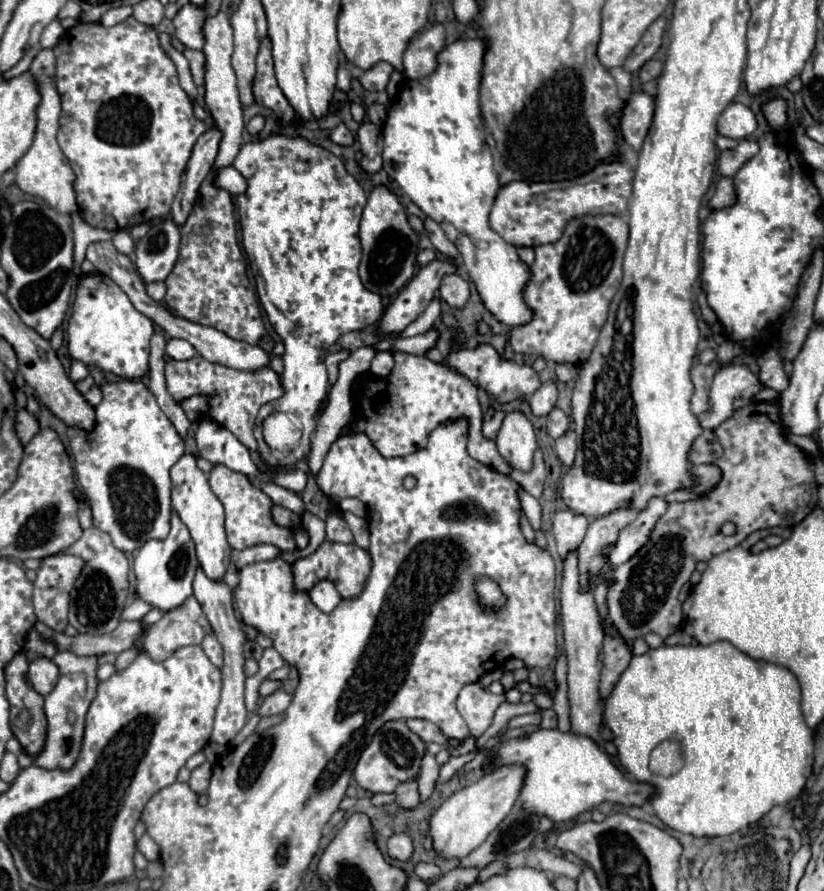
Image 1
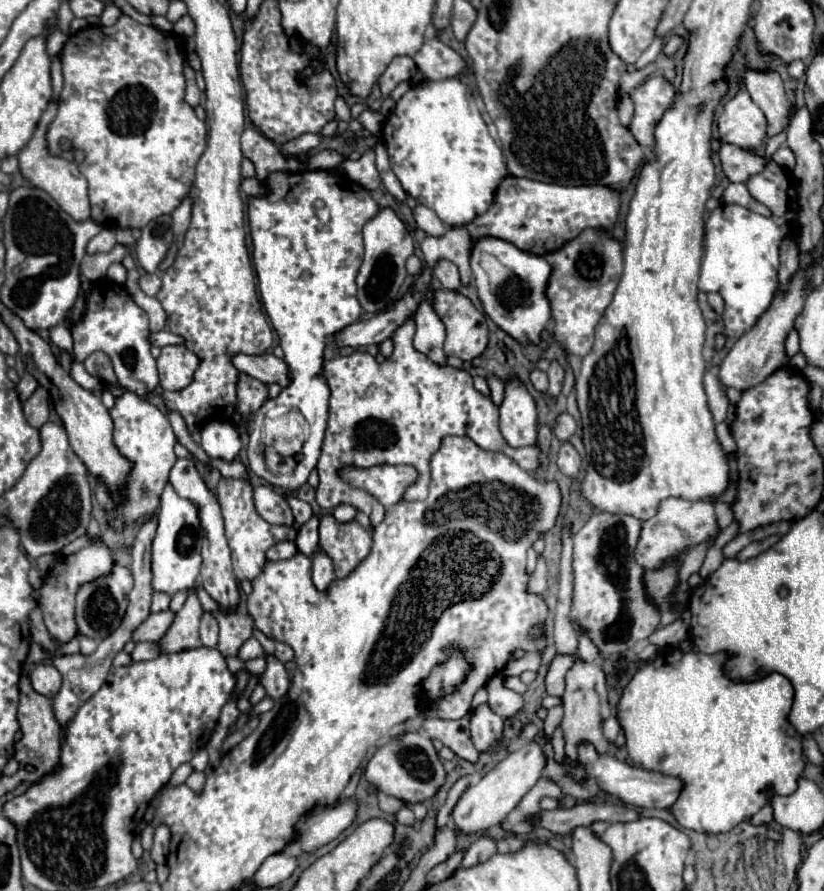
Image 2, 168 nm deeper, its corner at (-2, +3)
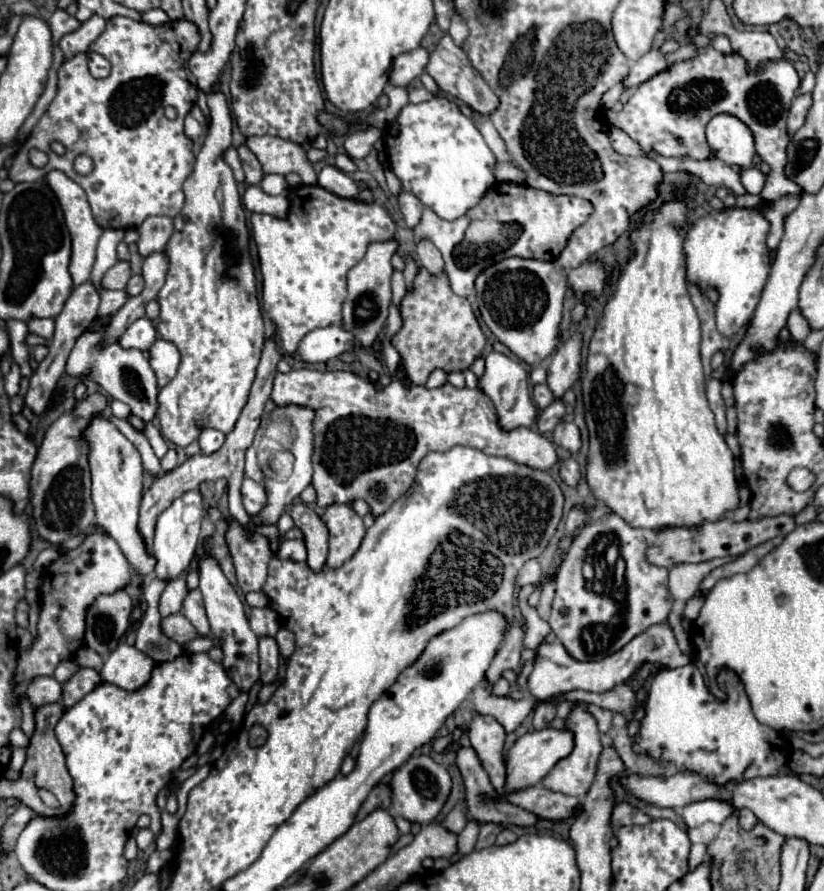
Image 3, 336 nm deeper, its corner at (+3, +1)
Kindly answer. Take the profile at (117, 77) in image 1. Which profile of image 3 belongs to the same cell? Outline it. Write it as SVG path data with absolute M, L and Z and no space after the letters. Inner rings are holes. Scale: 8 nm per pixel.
M112 17L106 21L104 33L90 45L86 53L78 53L72 59L66 59L58 69L58 95L50 103L48 111L36 123L26 143L22 143L18 155L12 159L10 179L14 183L22 181L40 181L50 169L64 171L74 179L88 195L92 215L102 229L138 229L142 221L150 215L168 215L174 217L182 211L184 195L182 183L186 175L194 169L194 141L184 135L184 117L196 103L198 87L196 79L188 69L188 59L196 51L200 41L198 29L190 21L170 21L164 25L148 25L142 21L132 21L128 17ZM100 53L112 63L112 71L106 79L94 79L88 71L88 55ZM174 105L178 117L174 121L166 119L164 107ZM52 141L60 141L66 147L64 155L56 155L50 149ZM40 149L48 155L48 163L42 169L30 165L28 153ZM76 155L88 155L94 161L94 169L88 175L74 171L72 163Z

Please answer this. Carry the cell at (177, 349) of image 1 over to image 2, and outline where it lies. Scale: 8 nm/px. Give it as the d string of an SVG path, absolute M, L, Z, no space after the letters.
M157 331L157 333L151 333L149 335L149 341L151 345L157 345L157 347L165 347L165 345L183 345L183 339L171 331Z

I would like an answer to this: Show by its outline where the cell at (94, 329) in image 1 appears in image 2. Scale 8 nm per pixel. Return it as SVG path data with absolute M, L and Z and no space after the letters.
M97 283L89 295L93 303L87 303L87 311L79 323L71 327L73 333L73 361L85 361L91 353L103 351L109 355L117 381L125 391L139 397L147 397L159 385L157 365L151 357L149 343L149 319L141 307L137 307L123 285Z

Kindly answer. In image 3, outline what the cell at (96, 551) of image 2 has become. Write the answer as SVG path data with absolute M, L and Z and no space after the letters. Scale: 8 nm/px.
M90 533L86 541L60 555L46 571L42 585L42 611L38 621L38 637L34 645L26 651L20 651L16 667L16 693L24 693L26 685L40 675L52 675L56 665L64 659L74 657L76 649L82 647L84 639L84 615L90 603L102 593L114 593L122 589L130 579L128 559L120 551L118 543L112 537Z

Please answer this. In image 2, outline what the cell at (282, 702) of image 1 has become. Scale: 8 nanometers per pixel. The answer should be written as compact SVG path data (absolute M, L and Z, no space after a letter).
M265 655L265 661L267 661L267 669L263 675L259 675L259 683L265 687L269 697L281 699L289 689L287 671L285 671L283 663L273 655Z

